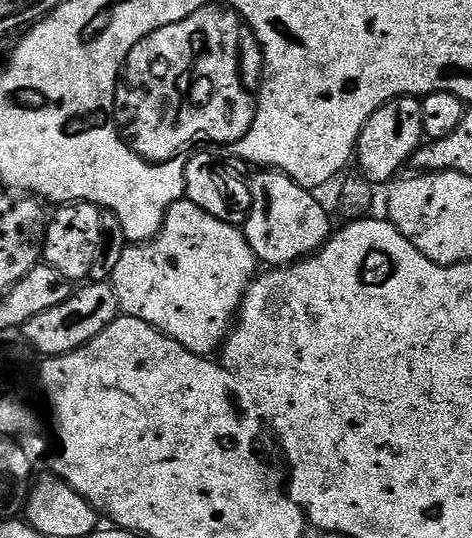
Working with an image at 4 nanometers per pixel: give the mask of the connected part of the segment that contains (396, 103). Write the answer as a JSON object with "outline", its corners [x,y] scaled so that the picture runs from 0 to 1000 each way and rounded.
{"outline":[[[841,180],[822,191],[807,195],[799,206],[784,216],[780,229],[763,243],[758,275],[754,279],[754,307],[763,312],[765,327],[778,329],[784,342],[794,348],[824,346],[867,309],[873,288],[898,268],[903,245],[898,243],[898,206],[894,190],[881,180]]]}

